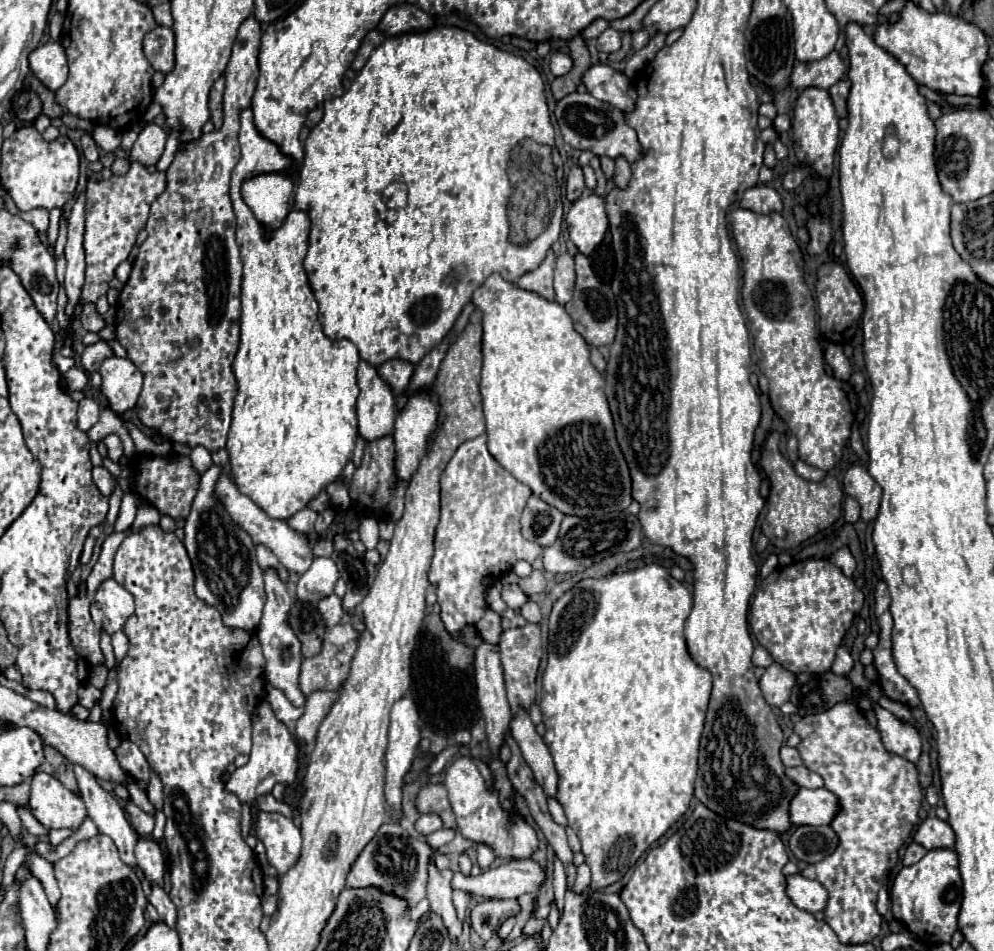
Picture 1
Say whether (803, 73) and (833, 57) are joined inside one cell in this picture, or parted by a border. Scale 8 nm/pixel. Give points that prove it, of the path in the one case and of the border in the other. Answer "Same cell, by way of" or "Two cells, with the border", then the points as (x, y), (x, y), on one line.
Same cell, by way of (814, 70)

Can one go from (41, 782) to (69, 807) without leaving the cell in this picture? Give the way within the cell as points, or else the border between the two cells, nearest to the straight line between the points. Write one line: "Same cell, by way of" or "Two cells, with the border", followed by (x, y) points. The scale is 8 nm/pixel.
Same cell, by way of (48, 799)

